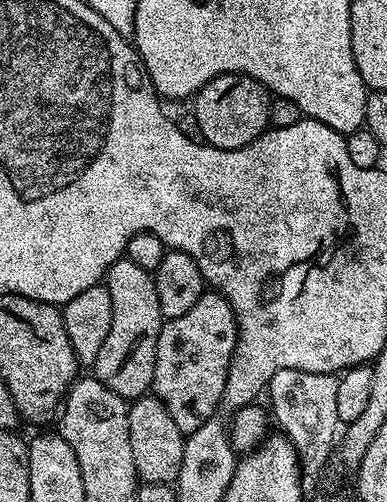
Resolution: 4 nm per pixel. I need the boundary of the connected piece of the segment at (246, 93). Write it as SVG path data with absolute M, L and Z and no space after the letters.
M224 72L222 76L211 78L191 100L191 111L199 122L201 140L212 148L247 146L270 127L270 99L270 93L259 81L241 72Z

